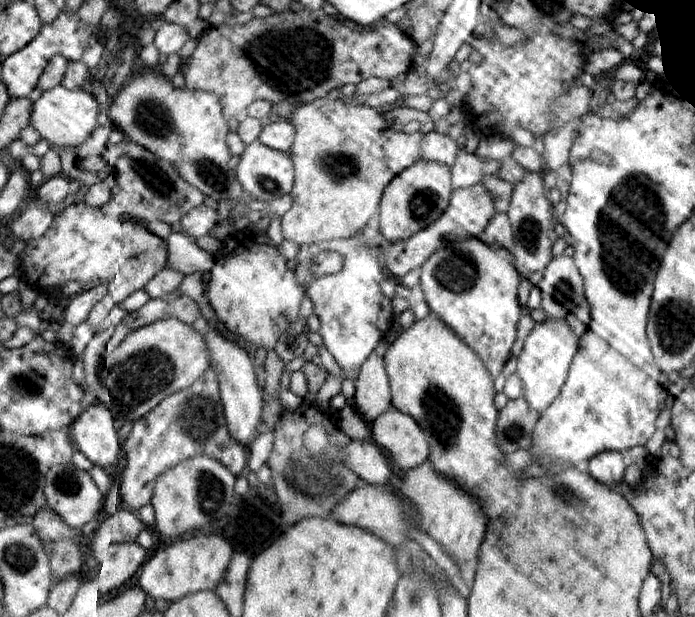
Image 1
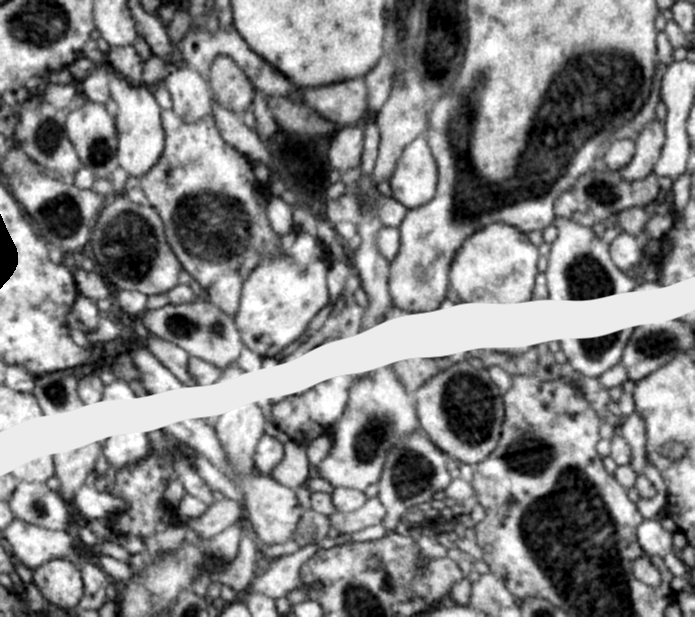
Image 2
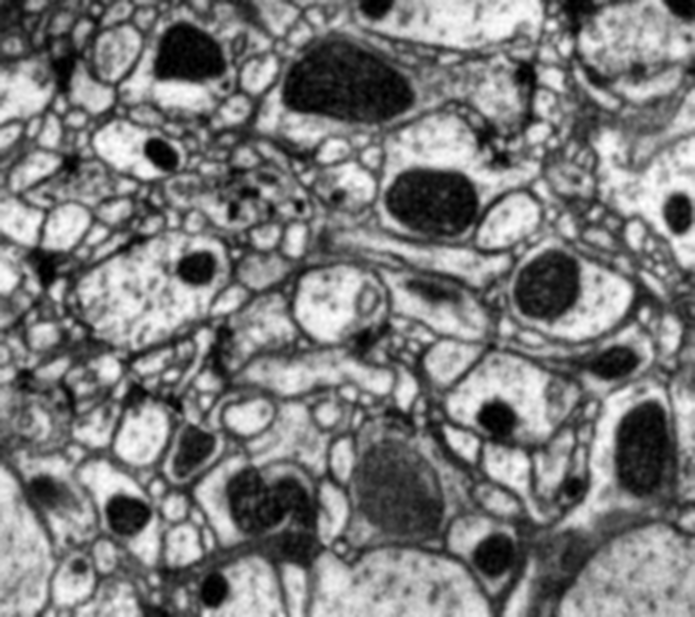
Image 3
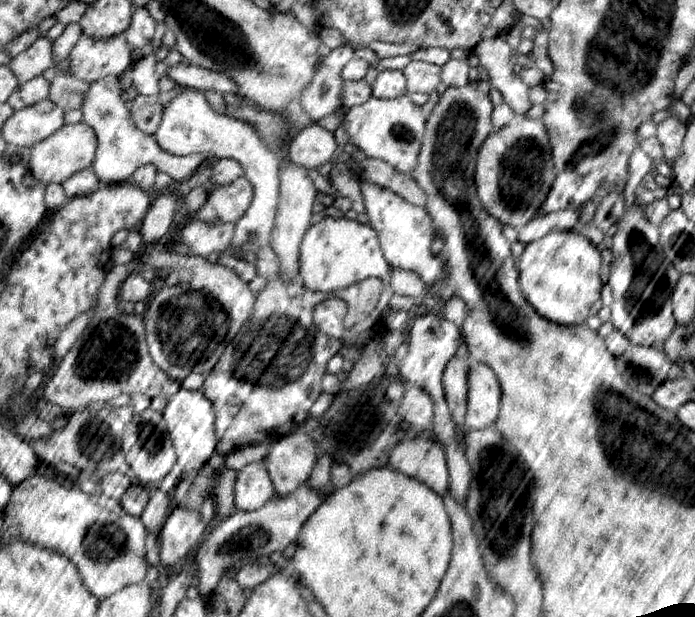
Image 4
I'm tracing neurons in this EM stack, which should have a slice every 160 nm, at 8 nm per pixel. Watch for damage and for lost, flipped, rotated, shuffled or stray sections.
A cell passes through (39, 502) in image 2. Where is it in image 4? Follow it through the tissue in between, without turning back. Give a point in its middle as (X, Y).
(69, 93)

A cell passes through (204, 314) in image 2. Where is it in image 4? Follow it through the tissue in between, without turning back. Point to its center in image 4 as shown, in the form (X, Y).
(188, 125)

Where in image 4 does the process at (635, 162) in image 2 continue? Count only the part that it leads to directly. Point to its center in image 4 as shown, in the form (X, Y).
(669, 395)

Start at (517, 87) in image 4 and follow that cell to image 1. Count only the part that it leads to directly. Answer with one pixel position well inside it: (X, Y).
(440, 149)

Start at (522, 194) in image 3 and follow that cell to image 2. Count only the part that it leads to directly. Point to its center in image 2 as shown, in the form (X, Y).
(460, 410)

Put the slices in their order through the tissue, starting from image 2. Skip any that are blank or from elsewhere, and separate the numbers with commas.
2, 4, 1, 3

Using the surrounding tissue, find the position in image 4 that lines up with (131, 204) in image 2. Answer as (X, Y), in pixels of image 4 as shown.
(186, 371)

